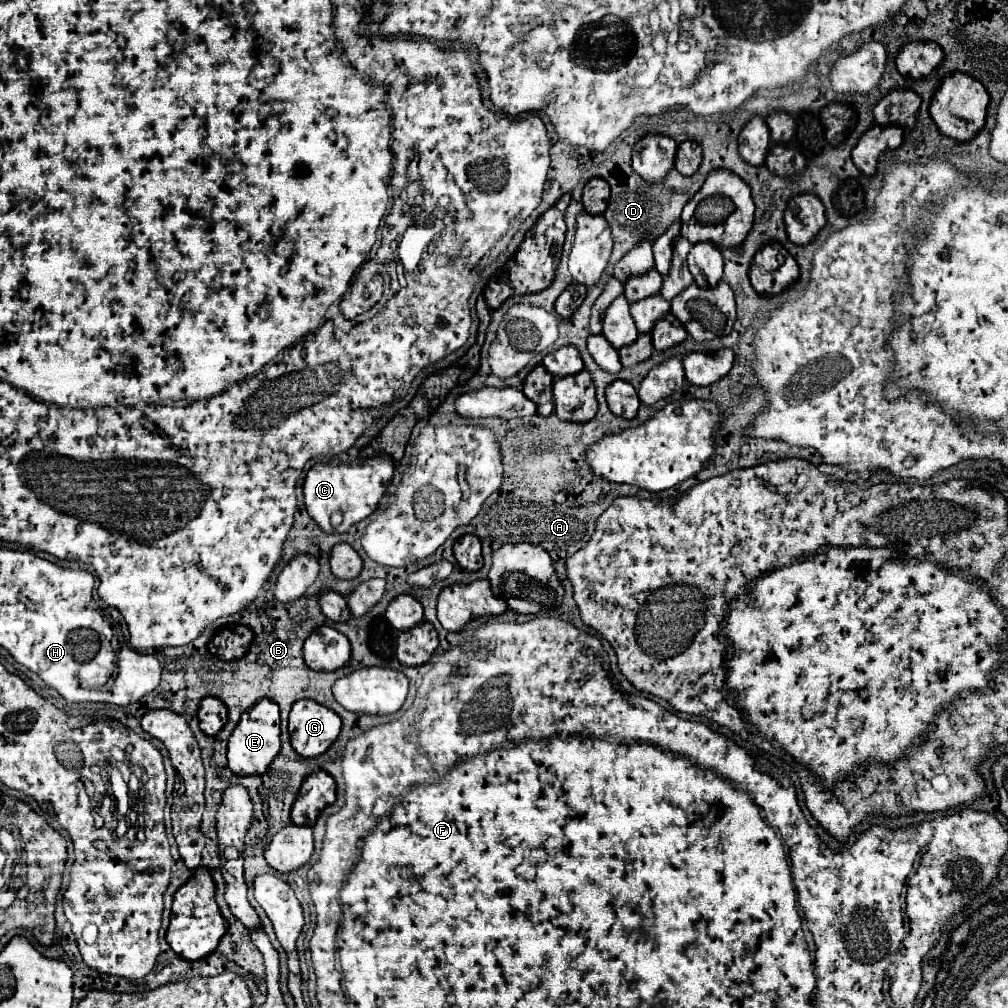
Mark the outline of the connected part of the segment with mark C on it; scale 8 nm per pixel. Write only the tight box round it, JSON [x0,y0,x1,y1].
[304,455,394,533]

